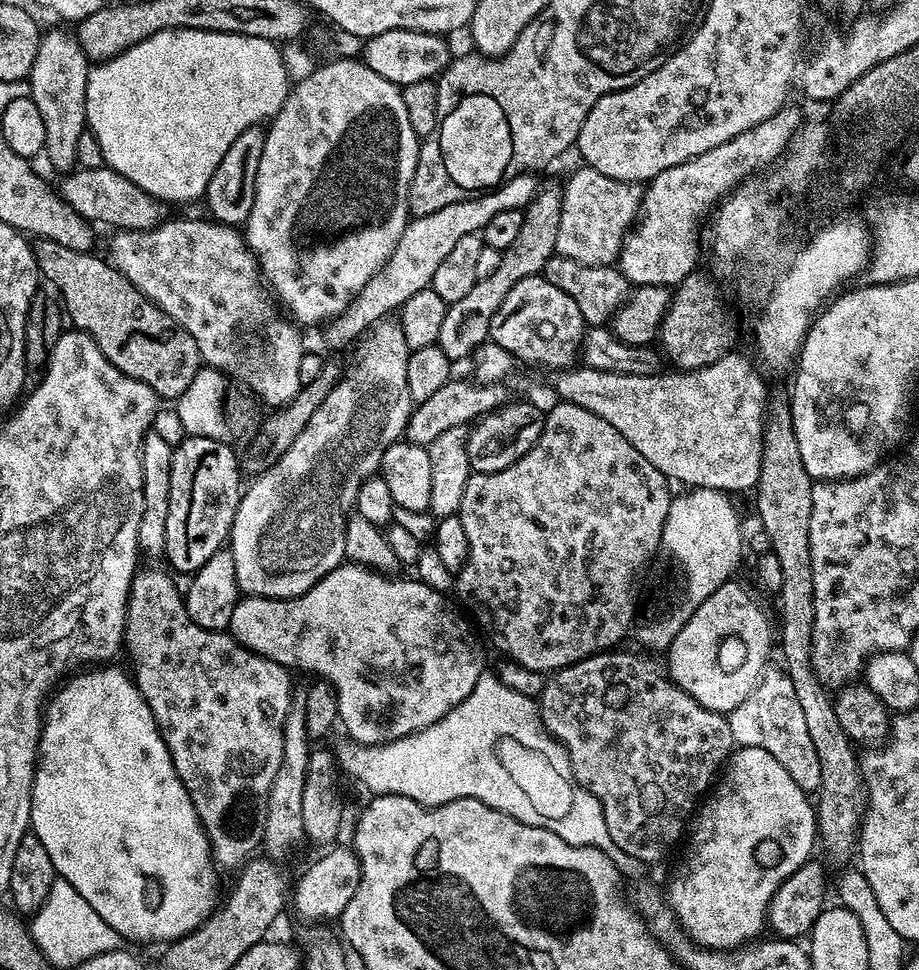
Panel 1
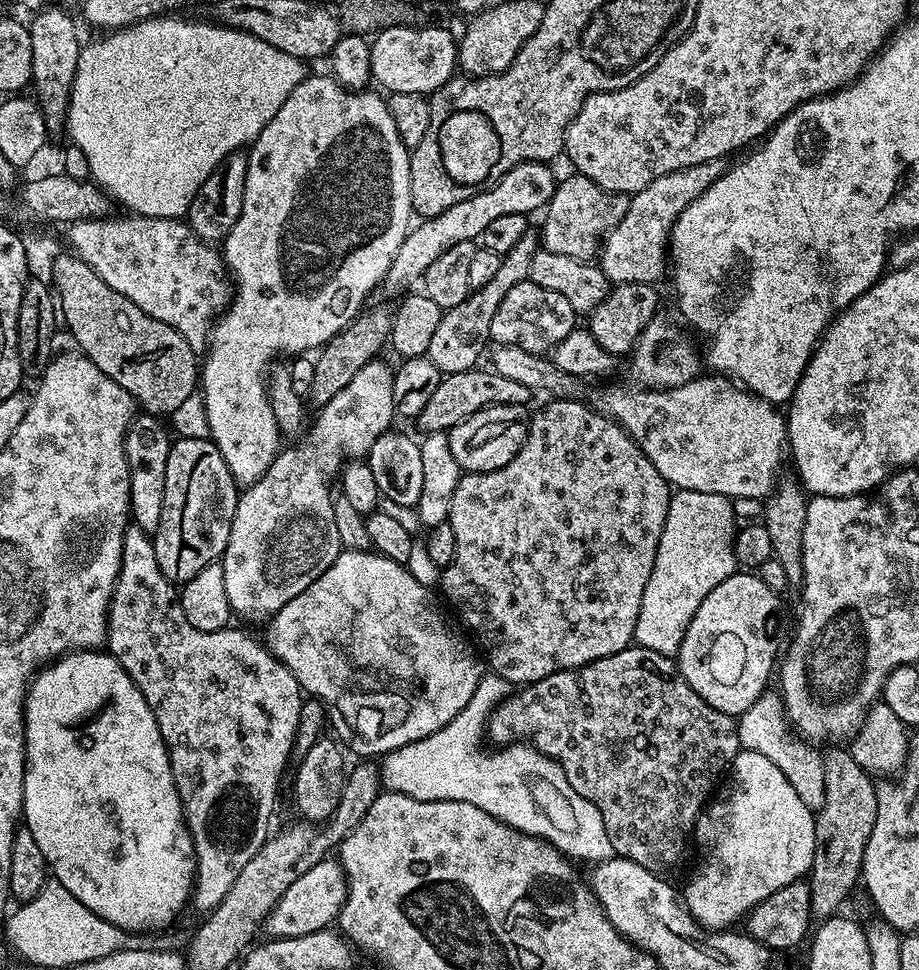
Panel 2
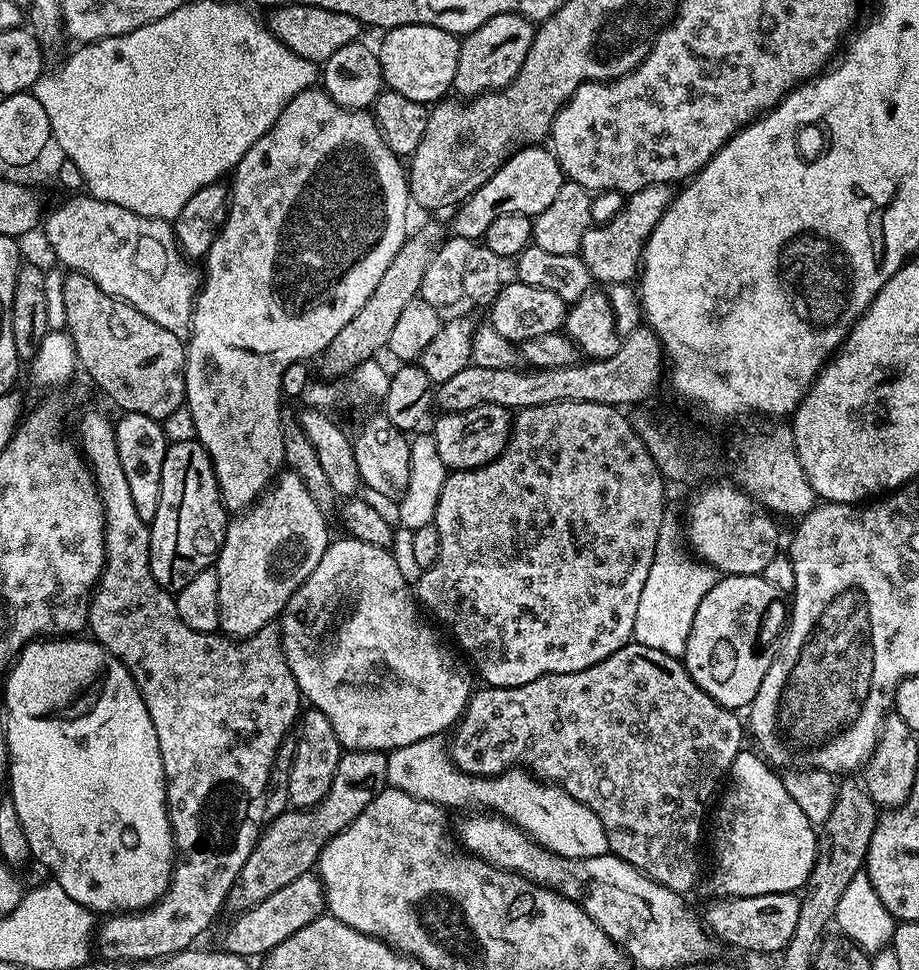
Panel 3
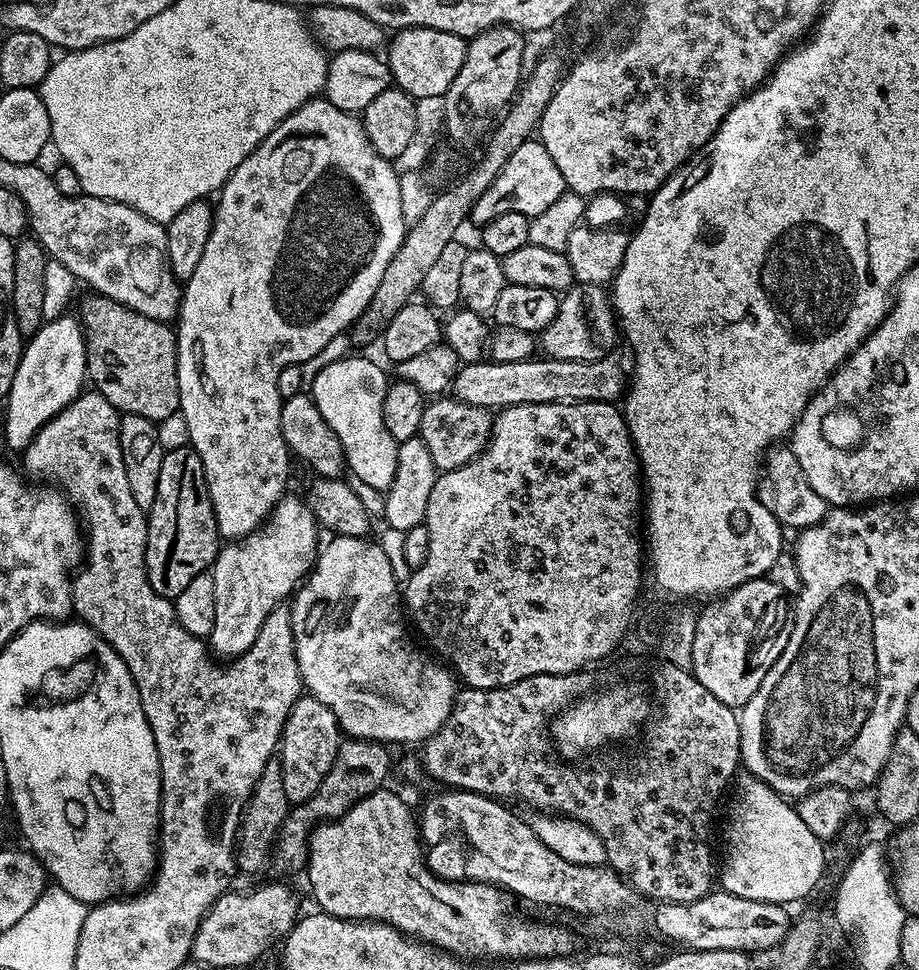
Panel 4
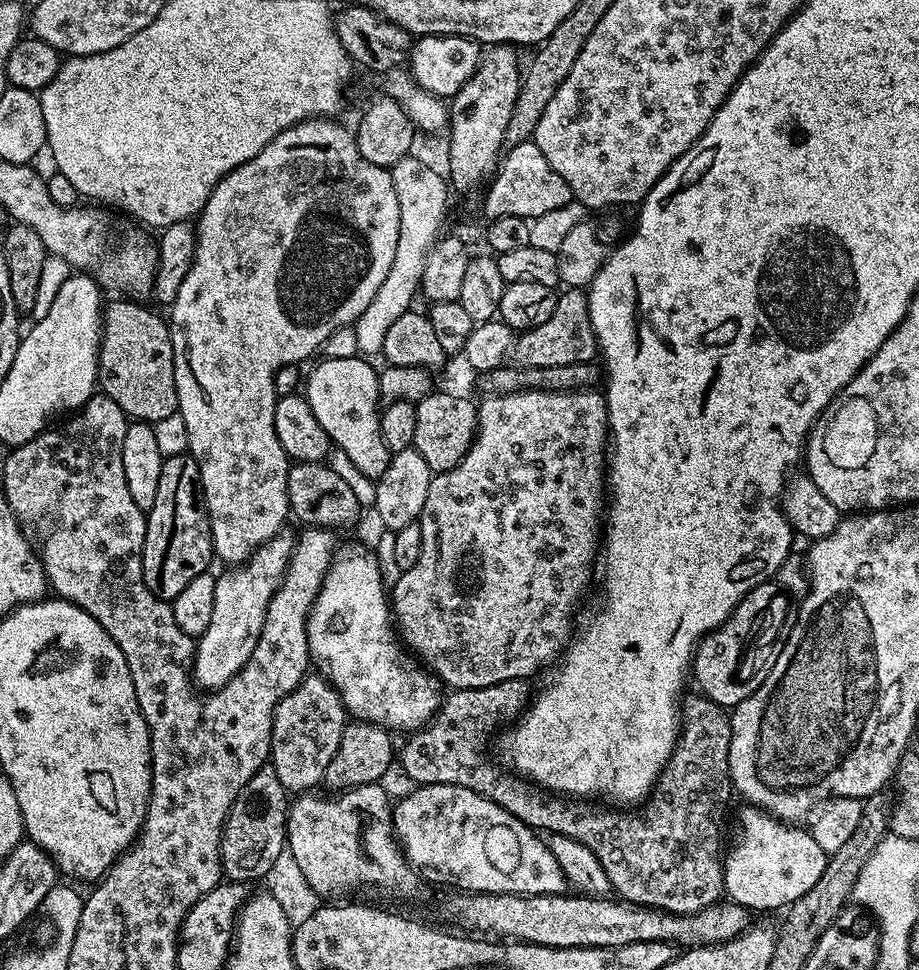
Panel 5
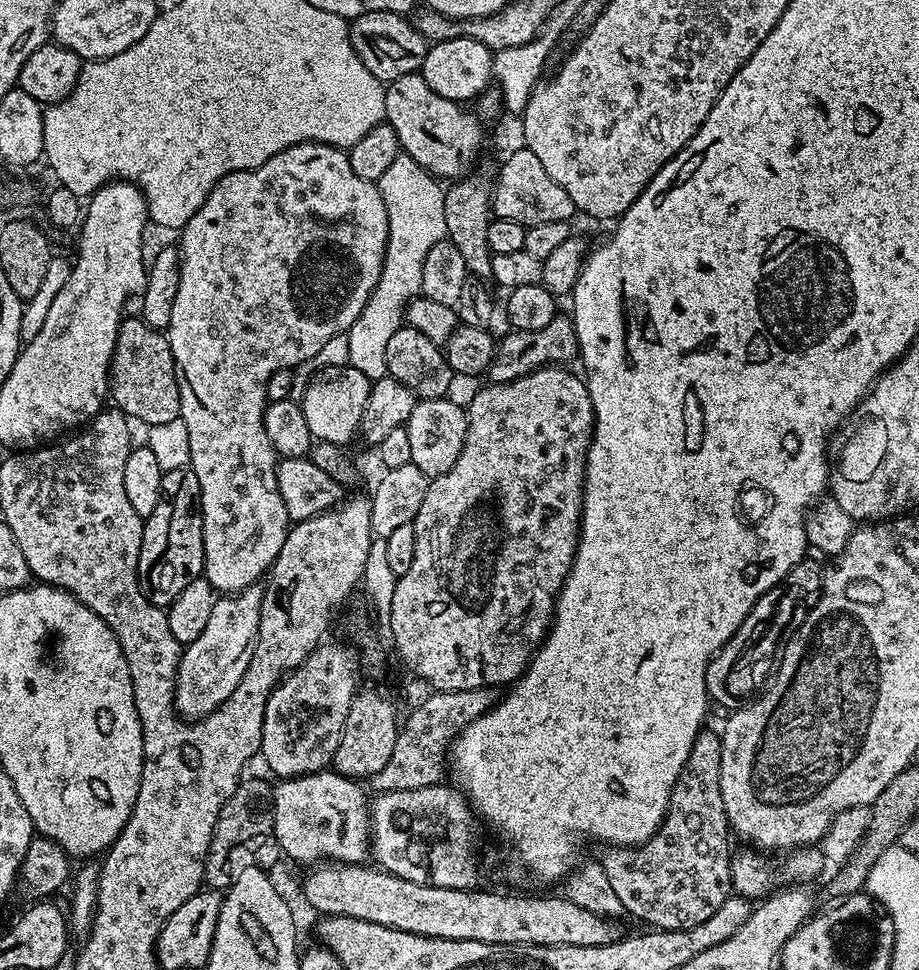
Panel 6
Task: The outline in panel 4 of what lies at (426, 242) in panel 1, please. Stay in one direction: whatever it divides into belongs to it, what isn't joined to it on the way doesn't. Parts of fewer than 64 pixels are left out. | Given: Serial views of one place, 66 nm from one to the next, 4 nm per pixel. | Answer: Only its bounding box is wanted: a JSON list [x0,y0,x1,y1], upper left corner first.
[470,138,566,226]

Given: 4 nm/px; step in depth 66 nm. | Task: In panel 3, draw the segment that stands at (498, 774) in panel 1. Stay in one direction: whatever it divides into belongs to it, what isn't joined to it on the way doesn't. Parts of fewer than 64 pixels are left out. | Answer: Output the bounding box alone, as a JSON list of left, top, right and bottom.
[387,736,609,860]

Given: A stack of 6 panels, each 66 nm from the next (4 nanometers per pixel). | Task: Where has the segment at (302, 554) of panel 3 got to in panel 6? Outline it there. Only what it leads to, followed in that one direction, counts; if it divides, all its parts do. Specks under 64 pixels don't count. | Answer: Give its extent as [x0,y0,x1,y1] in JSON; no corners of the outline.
[176,587,263,722]

